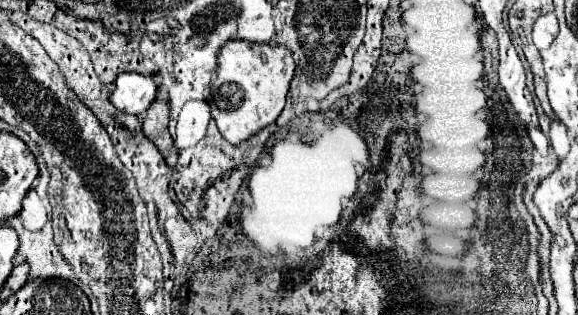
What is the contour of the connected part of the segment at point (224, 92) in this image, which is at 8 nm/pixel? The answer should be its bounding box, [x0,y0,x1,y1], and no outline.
[208,40,294,144]

